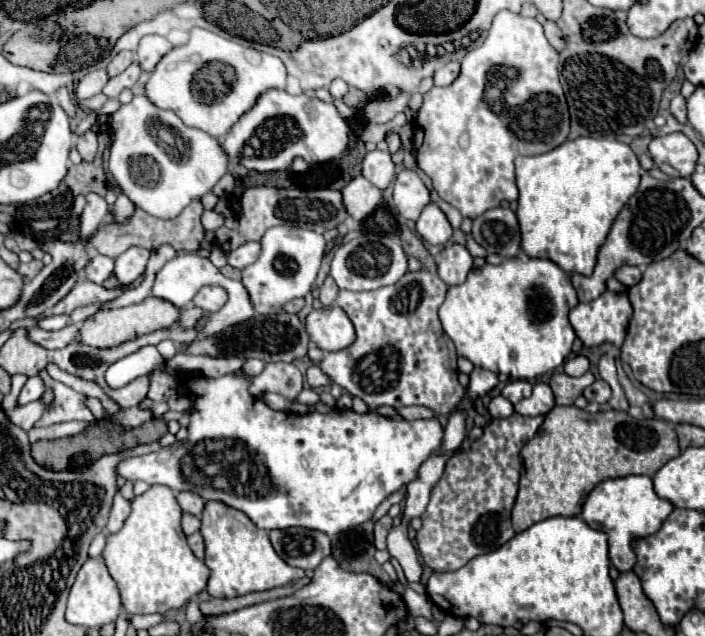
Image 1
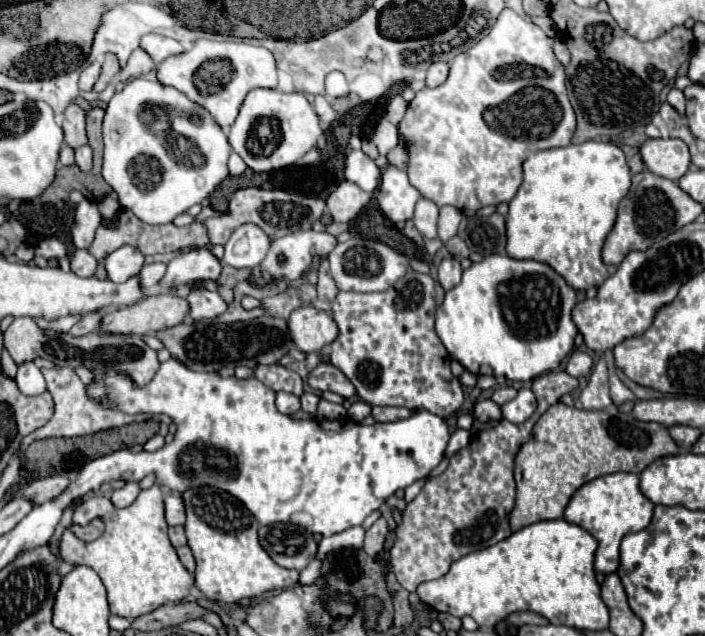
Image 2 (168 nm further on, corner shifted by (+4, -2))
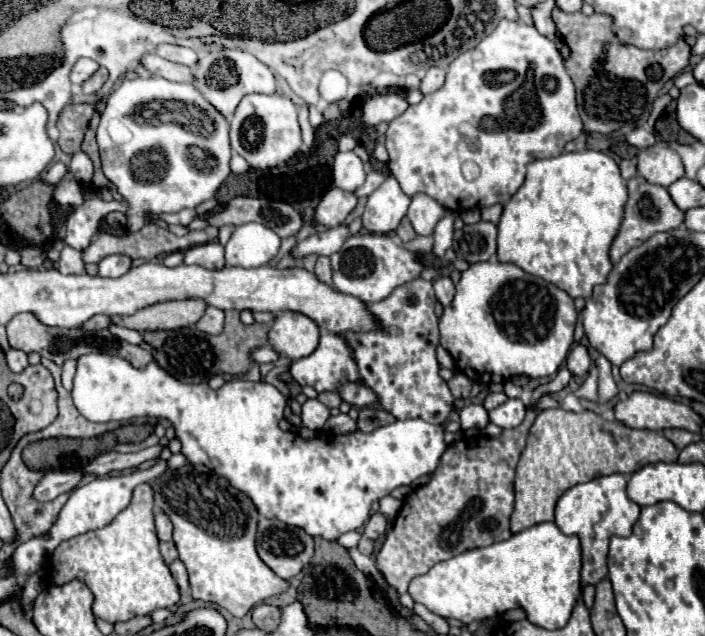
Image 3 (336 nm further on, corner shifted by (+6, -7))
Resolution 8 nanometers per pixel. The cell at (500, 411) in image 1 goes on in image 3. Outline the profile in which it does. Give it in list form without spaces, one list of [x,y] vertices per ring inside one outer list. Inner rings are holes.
[[[470,404],[466,408],[462,408],[460,412],[460,424],[464,430],[468,428],[486,428],[490,424],[490,418],[488,418],[488,410],[480,404]]]

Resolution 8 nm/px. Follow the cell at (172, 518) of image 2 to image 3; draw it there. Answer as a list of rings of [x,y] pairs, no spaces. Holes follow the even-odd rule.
[[[156,508],[154,514],[156,514],[156,532],[158,532],[158,538],[160,540],[172,540],[172,530],[174,530],[172,520],[160,508]]]

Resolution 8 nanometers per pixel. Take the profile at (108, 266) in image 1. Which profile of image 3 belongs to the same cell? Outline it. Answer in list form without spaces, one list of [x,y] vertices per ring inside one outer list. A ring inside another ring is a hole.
[[[64,246],[64,250],[62,250],[62,258],[60,258],[60,262],[56,264],[56,268],[58,268],[60,272],[64,272],[64,274],[84,274],[86,270],[84,270],[82,252]]]

